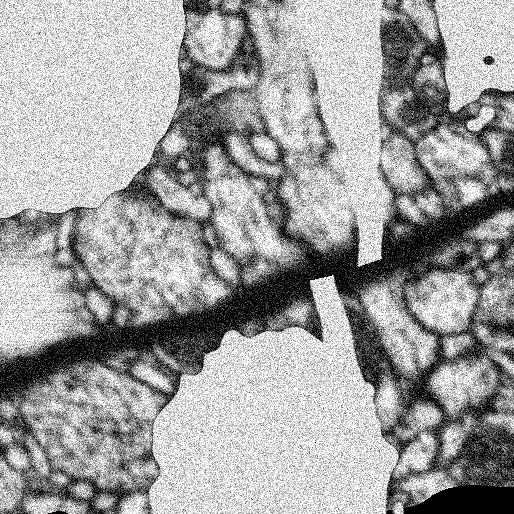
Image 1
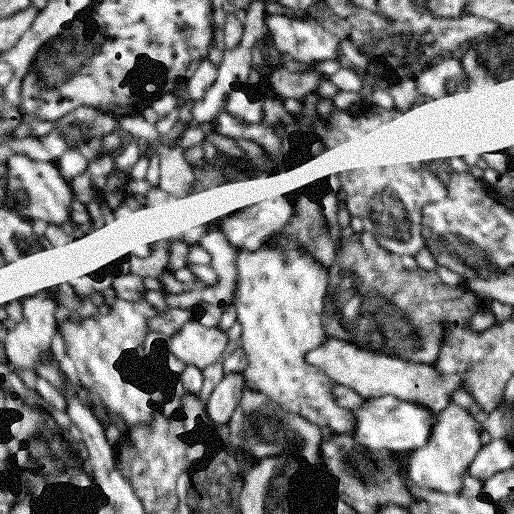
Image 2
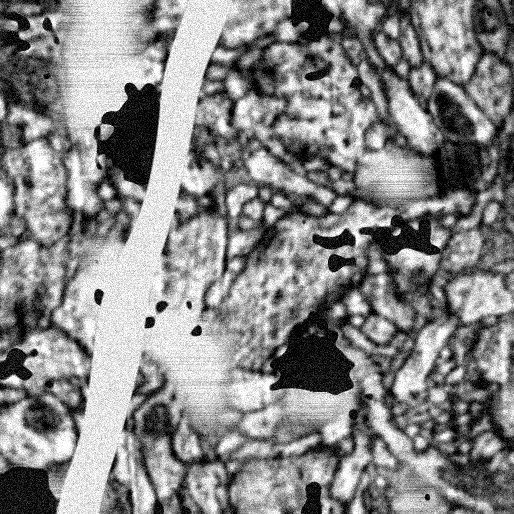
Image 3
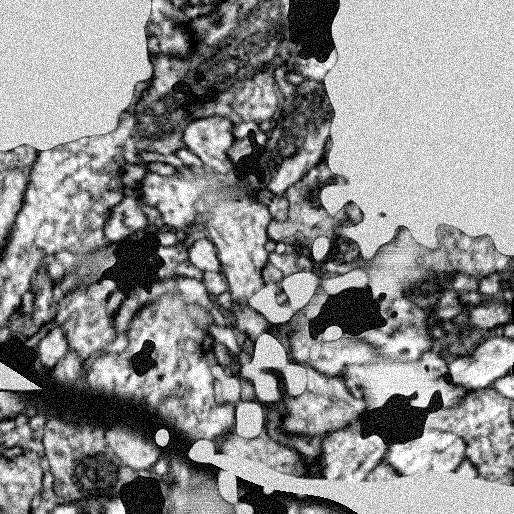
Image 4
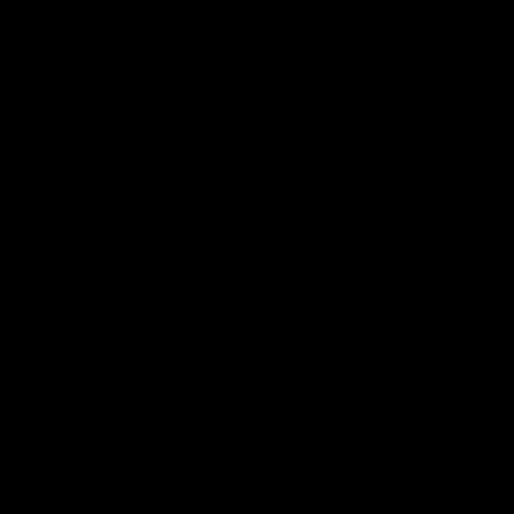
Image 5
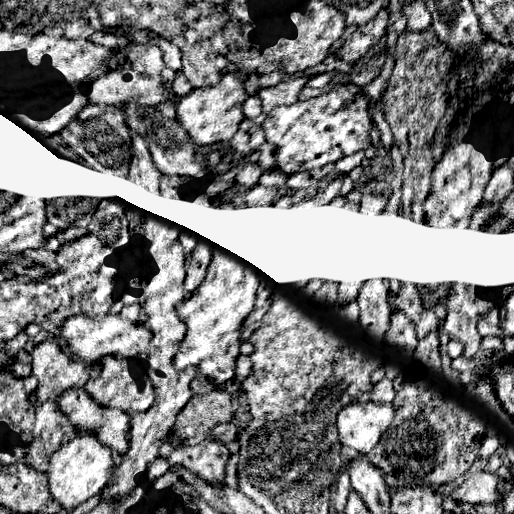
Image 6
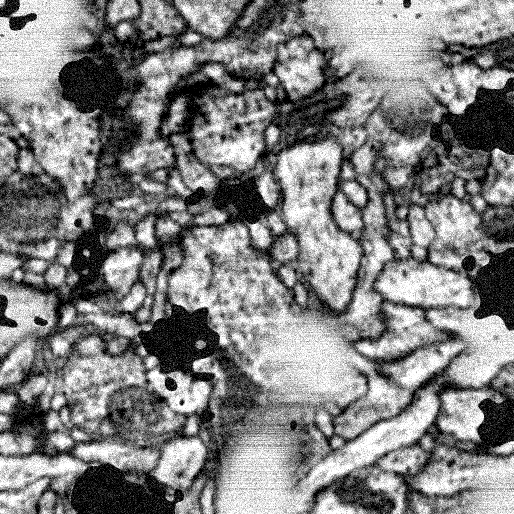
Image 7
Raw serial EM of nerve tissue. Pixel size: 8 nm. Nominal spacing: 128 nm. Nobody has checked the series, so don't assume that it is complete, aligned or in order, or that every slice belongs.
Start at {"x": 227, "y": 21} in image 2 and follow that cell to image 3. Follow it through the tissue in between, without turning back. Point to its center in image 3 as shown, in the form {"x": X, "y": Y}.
{"x": 210, "y": 115}

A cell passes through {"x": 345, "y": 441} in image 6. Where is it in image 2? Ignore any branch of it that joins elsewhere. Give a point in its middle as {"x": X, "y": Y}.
{"x": 202, "y": 347}

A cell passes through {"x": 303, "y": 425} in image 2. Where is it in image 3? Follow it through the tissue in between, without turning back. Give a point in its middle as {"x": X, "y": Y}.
{"x": 154, "y": 423}

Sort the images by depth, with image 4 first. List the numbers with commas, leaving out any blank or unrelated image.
4, 7, 6, 1, 3, 2

